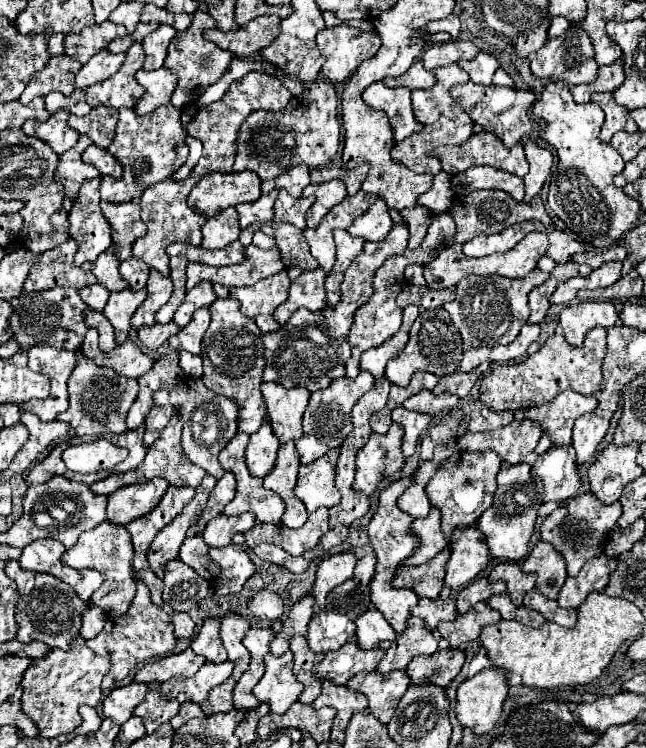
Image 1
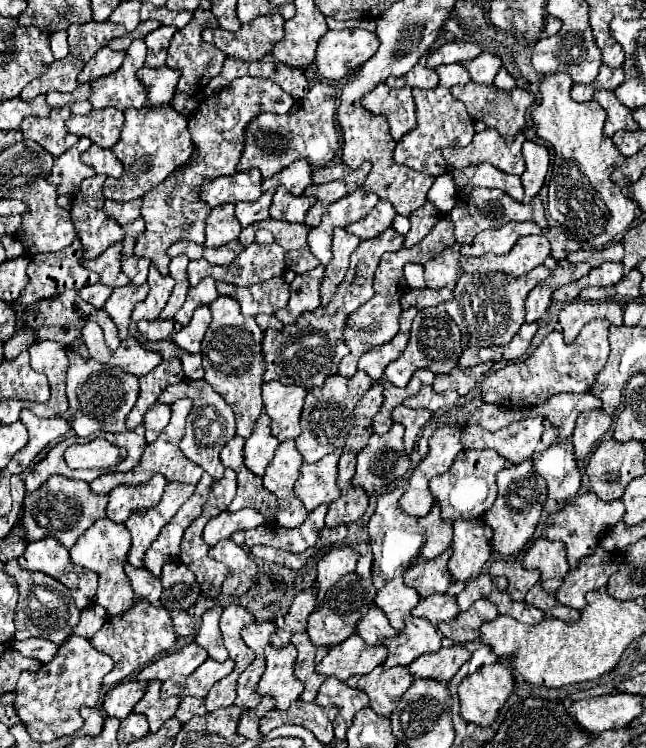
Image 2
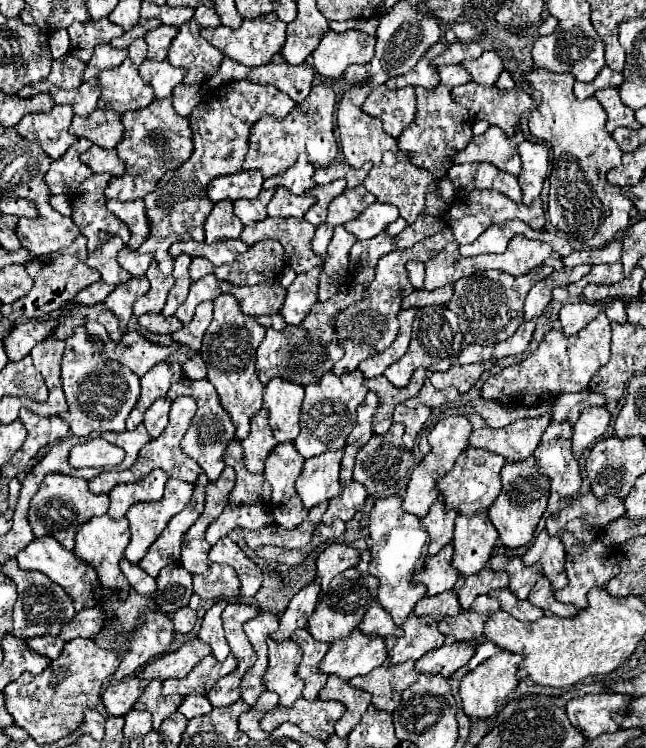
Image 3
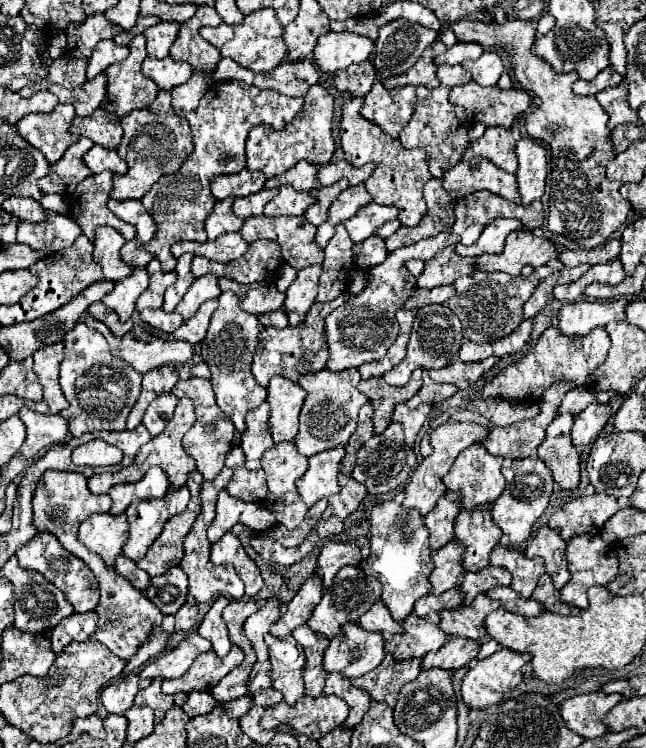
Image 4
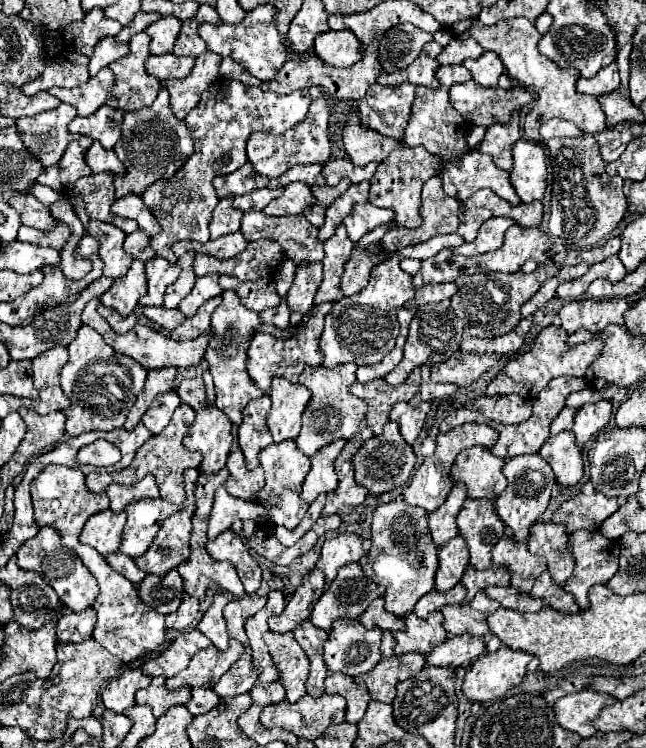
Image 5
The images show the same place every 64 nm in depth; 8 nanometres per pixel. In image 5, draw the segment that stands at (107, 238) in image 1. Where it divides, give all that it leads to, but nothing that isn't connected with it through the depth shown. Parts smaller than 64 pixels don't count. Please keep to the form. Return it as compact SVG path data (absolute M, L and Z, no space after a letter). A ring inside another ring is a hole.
M108 172L80 178L70 192L70 202L76 210L76 216L82 220L84 226L88 226L90 220L102 220L102 222L114 224L114 226L122 228L126 234L130 234L138 228L138 222L120 218L120 216L112 214L112 210L110 210L112 202L116 200L112 178L114 178L114 174L108 174Z

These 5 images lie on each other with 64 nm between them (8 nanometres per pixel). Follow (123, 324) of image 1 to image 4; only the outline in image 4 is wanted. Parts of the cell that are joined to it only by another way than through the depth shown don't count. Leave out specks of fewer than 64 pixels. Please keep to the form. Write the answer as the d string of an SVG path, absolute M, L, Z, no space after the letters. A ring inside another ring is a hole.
M134 268L132 274L124 280L118 280L114 290L108 292L102 302L112 308L120 320L128 320L134 312L134 304L138 300L138 296L148 288L148 274L144 268Z

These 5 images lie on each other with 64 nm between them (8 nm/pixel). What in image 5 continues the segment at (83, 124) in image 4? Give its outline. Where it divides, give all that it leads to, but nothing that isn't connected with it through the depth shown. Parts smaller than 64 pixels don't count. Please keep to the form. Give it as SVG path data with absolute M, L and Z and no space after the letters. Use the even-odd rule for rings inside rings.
M102 106L94 114L80 118L76 116L70 122L72 134L84 134L92 140L98 140L104 148L112 148L120 140L120 124L122 124L122 110L112 106Z

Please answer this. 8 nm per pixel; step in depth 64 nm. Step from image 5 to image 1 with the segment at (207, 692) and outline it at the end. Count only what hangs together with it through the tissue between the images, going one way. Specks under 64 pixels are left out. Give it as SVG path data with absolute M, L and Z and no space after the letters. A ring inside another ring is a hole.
M184 702L182 706L180 706L180 712L170 720L170 724L172 724L172 728L174 730L178 730L182 724L186 724L188 720L192 720L192 718L202 718L204 716L204 712L200 710L200 704L194 704L194 702Z

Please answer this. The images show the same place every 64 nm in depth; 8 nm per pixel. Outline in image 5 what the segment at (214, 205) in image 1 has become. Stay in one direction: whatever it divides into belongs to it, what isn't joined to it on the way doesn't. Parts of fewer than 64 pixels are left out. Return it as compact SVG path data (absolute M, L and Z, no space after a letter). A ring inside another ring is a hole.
M246 162L240 170L226 174L226 176L216 176L214 178L214 190L218 198L224 196L236 196L236 194L248 194L254 188L266 188L268 178L260 176L250 162Z

